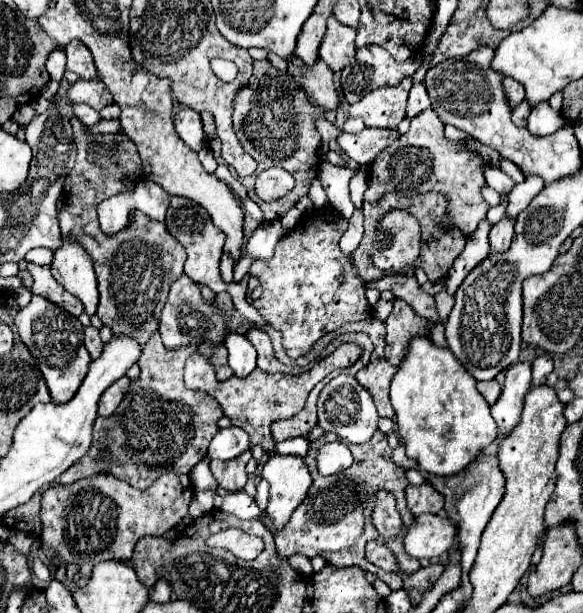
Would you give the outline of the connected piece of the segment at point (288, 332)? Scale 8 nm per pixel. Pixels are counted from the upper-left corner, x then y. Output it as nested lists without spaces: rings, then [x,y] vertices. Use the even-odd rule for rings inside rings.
[[[322,207],[322,209],[314,209],[310,213],[304,213],[300,223],[288,233],[284,235],[274,249],[274,257],[268,261],[254,261],[250,267],[250,275],[258,277],[264,293],[260,299],[256,299],[252,305],[264,315],[266,321],[270,321],[270,325],[274,329],[278,329],[284,337],[284,347],[290,359],[298,359],[302,355],[306,355],[312,345],[328,335],[330,331],[338,329],[340,325],[348,323],[348,321],[362,321],[368,317],[368,301],[366,301],[366,287],[364,283],[356,277],[356,271],[350,265],[350,259],[340,251],[338,241],[342,237],[342,233],[348,229],[348,221],[332,207]],[[338,275],[346,275],[344,283],[338,281]]]

